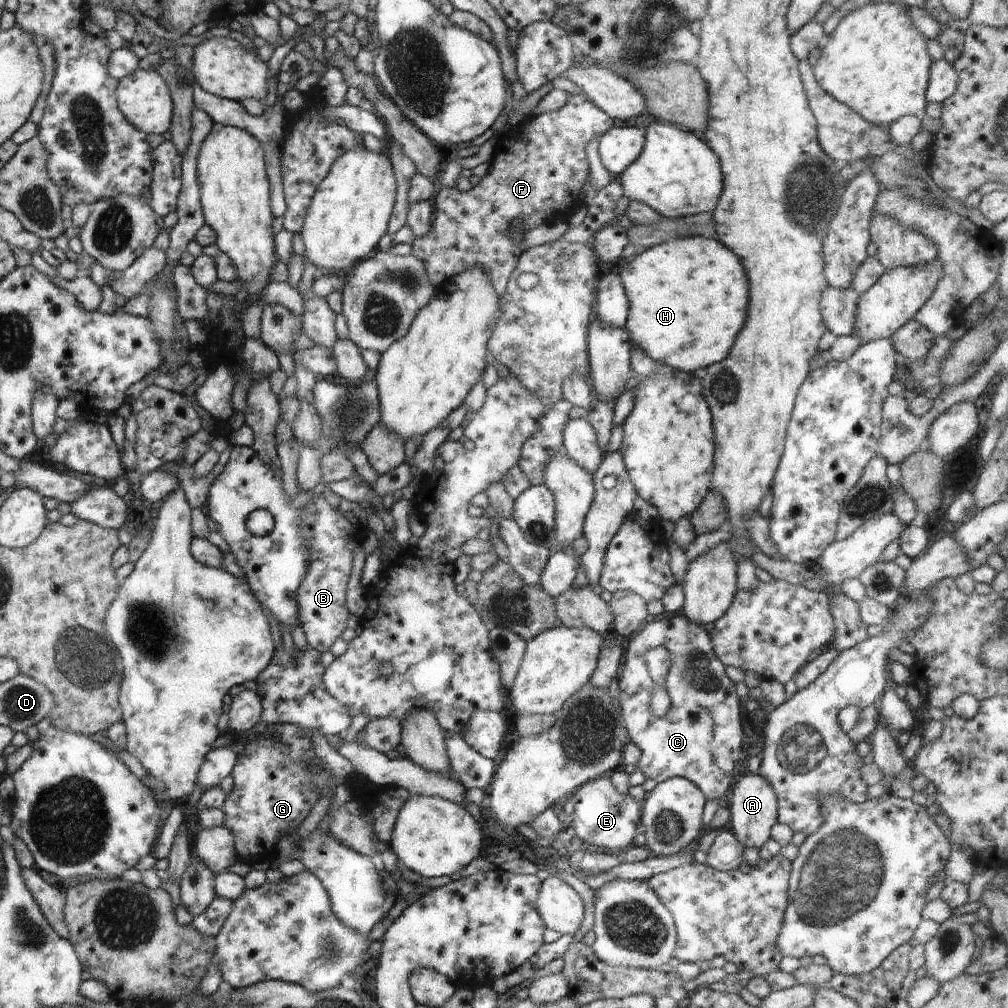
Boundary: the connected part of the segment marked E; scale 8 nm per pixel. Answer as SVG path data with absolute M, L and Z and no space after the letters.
M596 778L575 790L570 797L574 802L575 818L571 833L576 834L582 842L588 842L602 848L619 850L619 852L633 844L637 834L636 828L642 816L642 803L634 800L629 793L620 794L610 778Z

